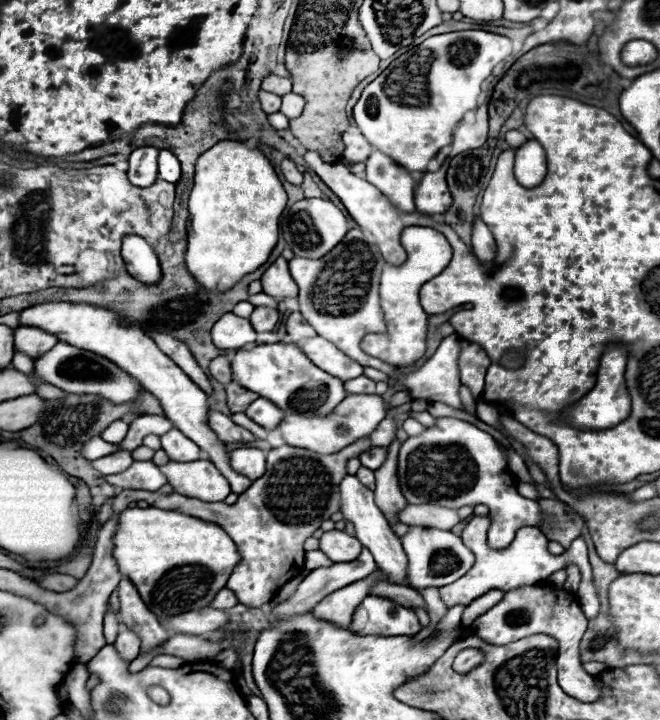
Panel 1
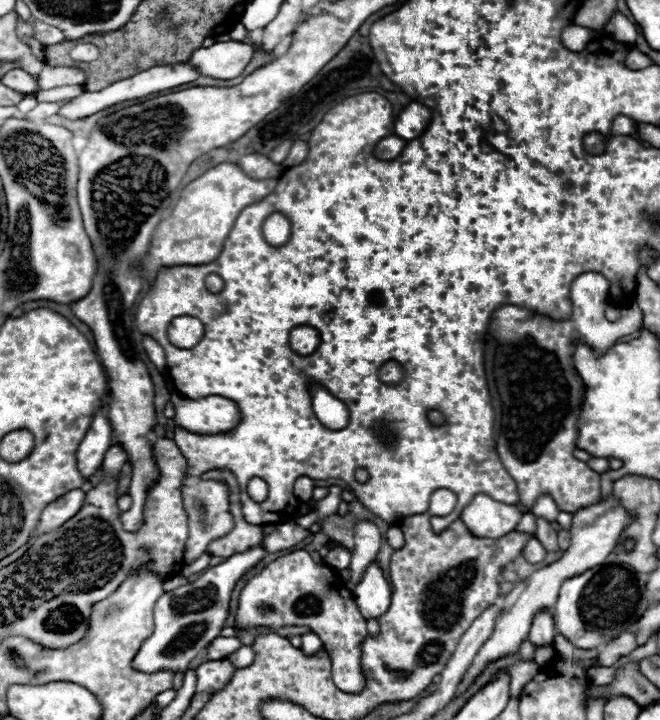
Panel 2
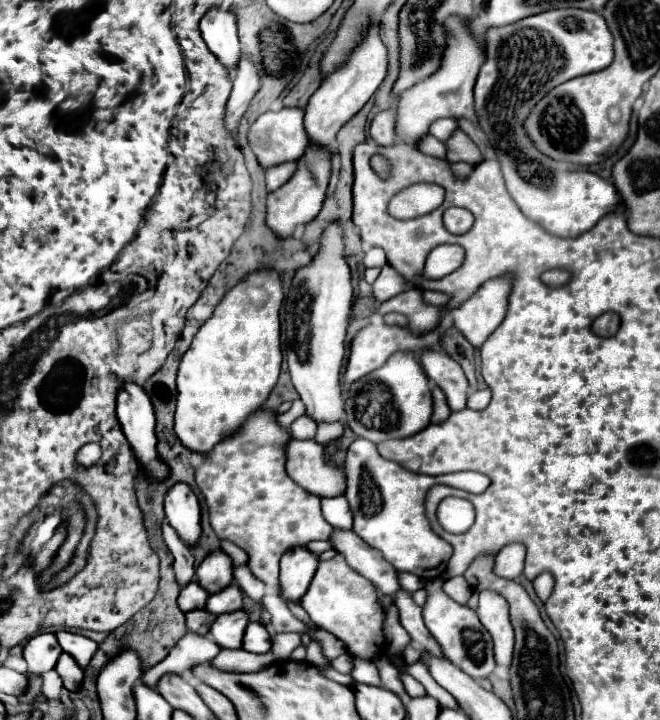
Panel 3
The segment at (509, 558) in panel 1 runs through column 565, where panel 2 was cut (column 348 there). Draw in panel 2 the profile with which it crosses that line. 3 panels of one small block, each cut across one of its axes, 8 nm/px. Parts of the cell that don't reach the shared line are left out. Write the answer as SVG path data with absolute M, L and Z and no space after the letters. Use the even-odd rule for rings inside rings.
M340 546L340 548L334 548L328 552L326 564L332 566L334 570L346 570L350 566L350 558L352 558L352 554Z

